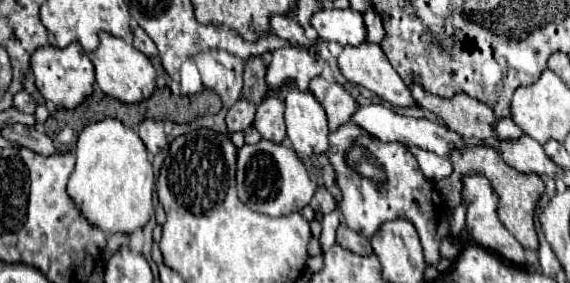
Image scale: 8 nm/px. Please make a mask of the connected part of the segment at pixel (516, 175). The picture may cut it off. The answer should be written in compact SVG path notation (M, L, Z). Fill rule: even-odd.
M469 145L469 147L463 147L463 149L453 149L449 157L451 157L451 163L453 163L453 173L437 183L437 189L443 195L447 207L455 209L461 203L461 197L455 197L455 179L461 179L467 173L479 173L481 171L481 173L485 173L485 177L491 181L493 189L499 195L497 215L499 215L501 223L507 227L507 231L523 247L527 247L531 251L537 251L539 243L537 243L537 233L535 233L535 227L533 227L533 213L535 213L535 205L537 205L537 201L539 201L539 197L543 195L543 189L545 189L541 177L537 173L521 173L521 171L509 167L505 163L505 159L501 159L501 153L497 149L487 147L487 145Z

